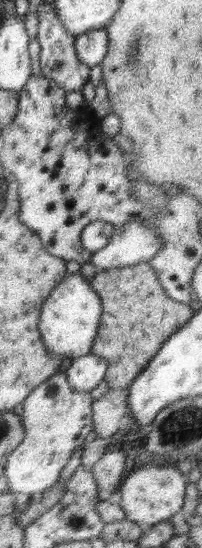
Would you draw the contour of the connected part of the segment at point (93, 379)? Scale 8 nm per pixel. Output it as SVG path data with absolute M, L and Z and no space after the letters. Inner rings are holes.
M92 353L74 359L65 371L67 382L74 389L91 392L104 378L108 362Z

